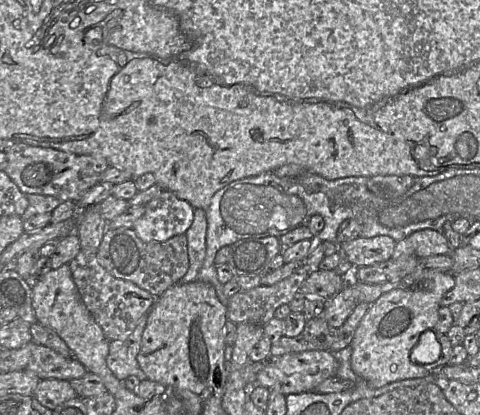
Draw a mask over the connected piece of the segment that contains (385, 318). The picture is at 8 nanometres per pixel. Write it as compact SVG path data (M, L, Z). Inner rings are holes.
M438 272L421 280L413 288L396 288L382 294L370 304L361 319L350 344L351 368L372 388L391 382L423 378L433 373L410 360L410 352L420 335L433 329L438 321L438 310L443 295L455 286L455 275Z

